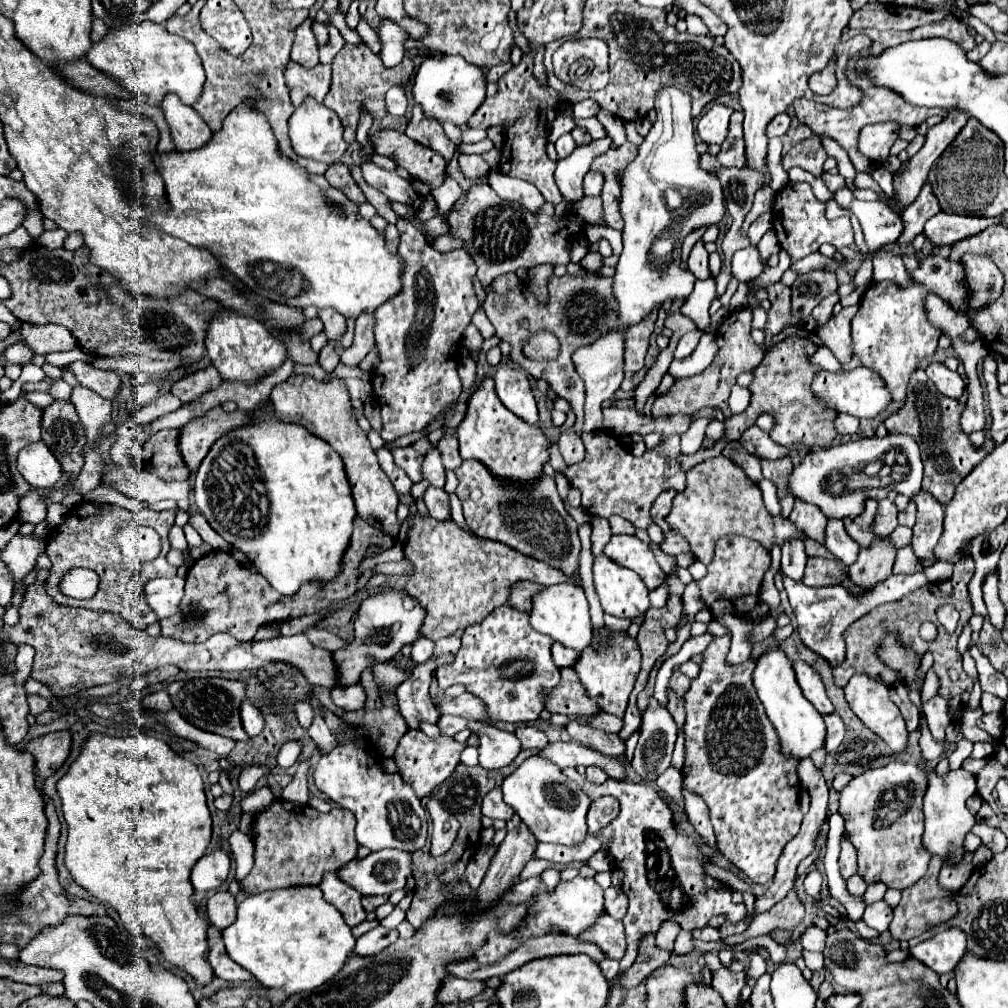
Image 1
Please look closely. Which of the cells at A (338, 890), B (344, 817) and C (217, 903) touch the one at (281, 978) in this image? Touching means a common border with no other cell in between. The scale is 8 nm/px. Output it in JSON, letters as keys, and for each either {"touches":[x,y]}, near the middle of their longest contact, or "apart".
{"A":{"touches":[334,907]},"B":{"touches":[284,888]},"C":{"touches":[233,921]}}

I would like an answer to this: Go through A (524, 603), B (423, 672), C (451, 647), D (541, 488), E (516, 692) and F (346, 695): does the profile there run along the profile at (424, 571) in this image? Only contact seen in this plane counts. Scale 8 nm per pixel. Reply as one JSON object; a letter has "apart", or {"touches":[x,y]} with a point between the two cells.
{"A":{"touches":[522,579]},"B":"apart","C":{"touches":[444,637]},"D":{"touches":[519,551]},"E":{"touches":[486,616]},"F":"apart"}

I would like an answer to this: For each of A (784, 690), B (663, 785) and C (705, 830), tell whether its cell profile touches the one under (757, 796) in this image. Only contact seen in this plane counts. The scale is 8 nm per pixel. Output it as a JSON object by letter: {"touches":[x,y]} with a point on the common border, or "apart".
{"A":{"touches":[768,716]},"B":{"touches":[682,779]},"C":{"touches":[707,812]}}

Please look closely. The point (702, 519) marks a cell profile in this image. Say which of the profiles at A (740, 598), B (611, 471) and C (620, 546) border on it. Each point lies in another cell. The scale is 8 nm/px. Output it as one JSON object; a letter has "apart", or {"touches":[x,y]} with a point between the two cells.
{"A":{"touches":[736,535]},"B":{"touches":[685,484]},"C":"apart"}

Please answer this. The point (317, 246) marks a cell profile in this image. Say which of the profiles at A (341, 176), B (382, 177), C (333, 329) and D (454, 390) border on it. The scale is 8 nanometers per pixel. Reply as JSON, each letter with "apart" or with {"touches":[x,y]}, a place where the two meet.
{"A":{"touches":[340,191]},"B":"apart","C":{"touches":[334,309]},"D":{"touches":[399,280]}}

